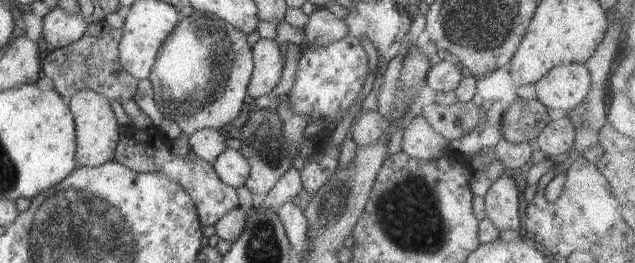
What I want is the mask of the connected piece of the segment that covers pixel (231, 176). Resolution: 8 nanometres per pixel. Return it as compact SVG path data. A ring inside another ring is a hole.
M230 147L218 156L213 162L213 167L220 180L235 189L244 186L248 175L251 173L248 159L239 150Z

